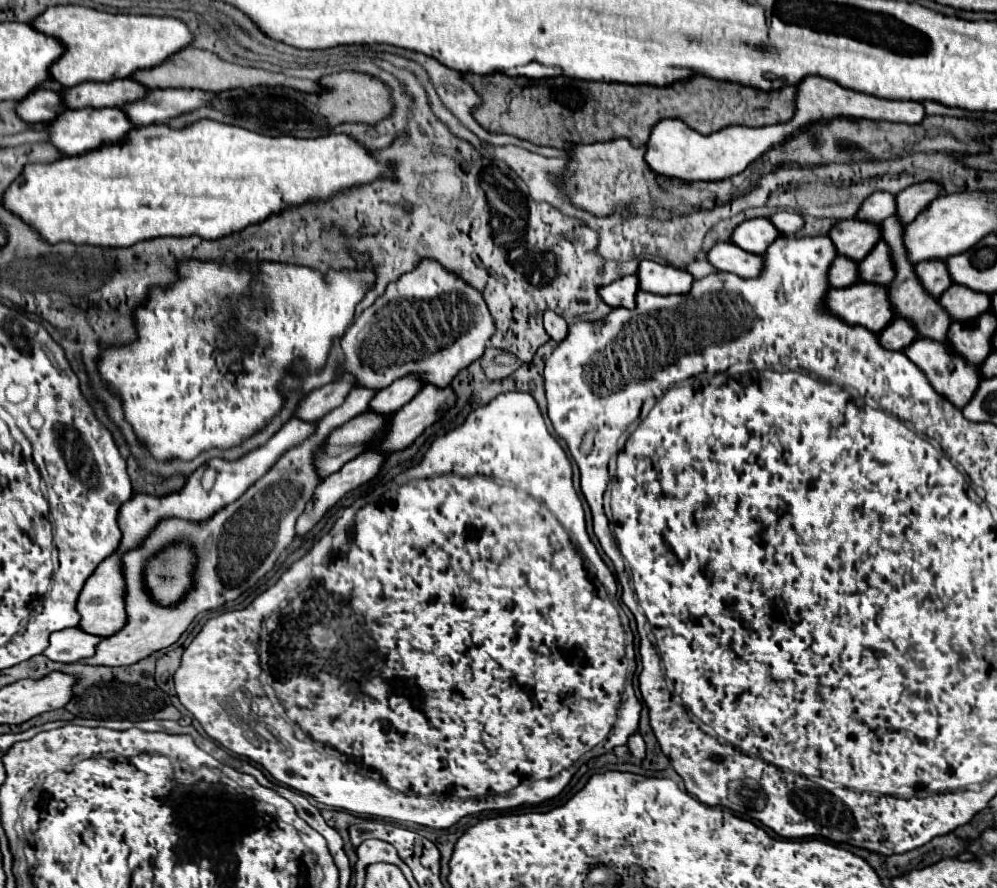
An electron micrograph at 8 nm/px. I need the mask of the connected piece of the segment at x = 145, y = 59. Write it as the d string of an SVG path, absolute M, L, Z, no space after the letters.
M55 5L31 25L65 45L65 55L51 67L51 75L65 87L83 81L113 81L131 77L139 69L151 69L185 49L193 41L189 27L177 17L107 13L81 5Z

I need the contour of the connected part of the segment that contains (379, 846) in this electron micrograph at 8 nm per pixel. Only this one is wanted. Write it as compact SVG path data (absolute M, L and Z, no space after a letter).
M377 839L363 841L357 847L357 855L359 855L357 865L361 869L365 869L371 863L379 863L379 861L401 861L397 851L389 843L383 843L383 841L377 841Z

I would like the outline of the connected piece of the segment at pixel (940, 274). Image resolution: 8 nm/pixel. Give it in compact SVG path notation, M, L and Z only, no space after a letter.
M943 261L917 263L915 275L919 277L919 281L927 289L927 293L931 293L931 297L935 297L935 299L941 297L941 293L947 291L951 285L951 279L949 279L949 273L947 273L947 267Z

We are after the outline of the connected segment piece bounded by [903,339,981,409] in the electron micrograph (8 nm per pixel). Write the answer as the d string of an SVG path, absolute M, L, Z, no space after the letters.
M915 339L907 349L903 349L903 353L907 353L907 357L911 357L911 361L915 361L915 365L919 365L919 369L923 369L925 377L931 381L931 385L935 385L937 393L943 393L943 397L947 397L955 407L965 407L975 389L979 387L981 381L981 373L979 367L969 365L963 357L957 357L949 351L947 343L937 343L937 341L929 341L929 339Z

